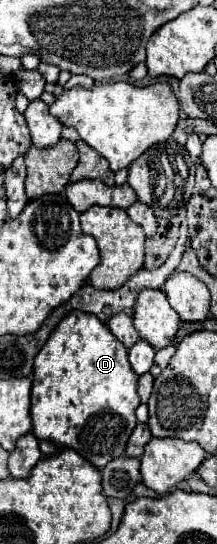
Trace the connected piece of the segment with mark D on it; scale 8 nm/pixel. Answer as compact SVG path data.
M70 313L60 321L54 329L54 335L46 341L42 351L34 361L34 383L32 383L32 433L38 439L52 441L62 449L74 449L94 467L102 469L112 459L124 455L124 447L128 437L136 427L136 407L140 405L140 397L136 393L138 375L130 367L128 351L114 339L110 329L98 321L94 315L86 313Z

